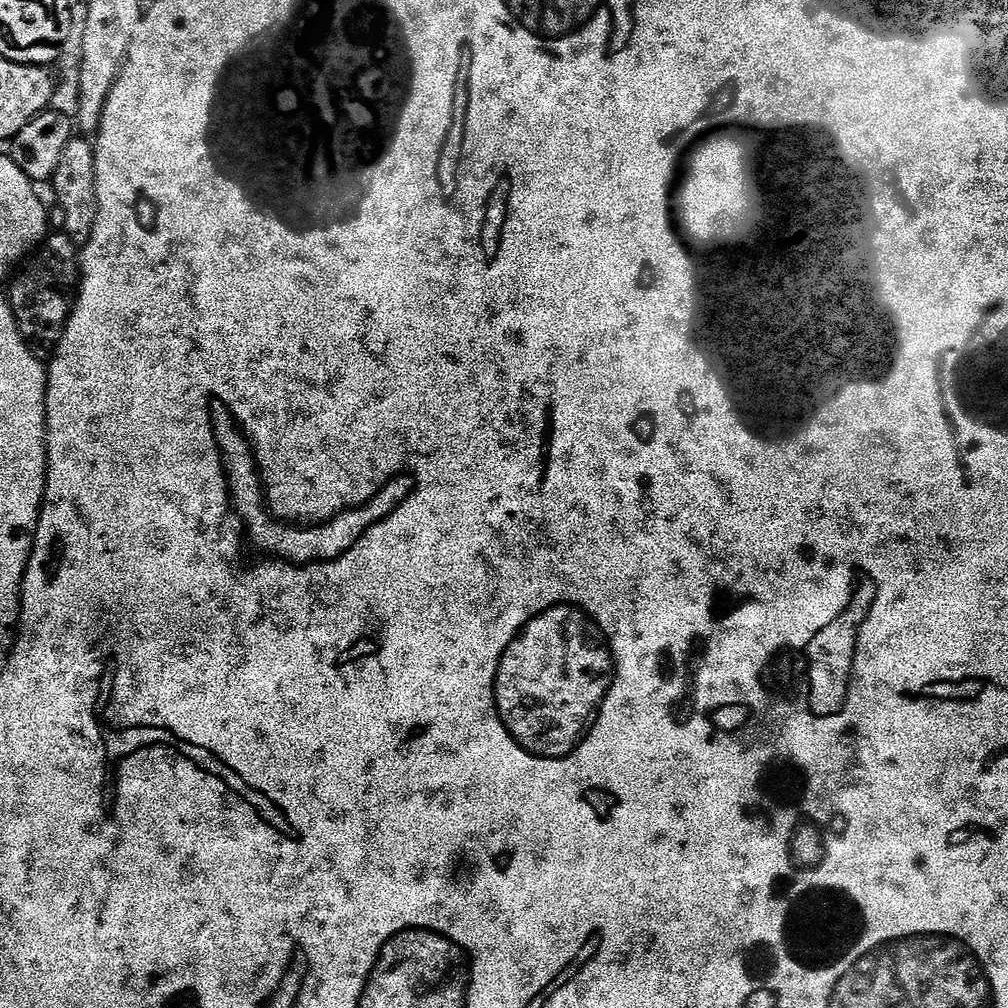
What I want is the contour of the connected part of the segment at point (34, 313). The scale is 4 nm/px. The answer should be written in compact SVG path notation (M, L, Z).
M53 231L36 249L27 264L28 269L24 273L21 271L11 281L11 284L13 283L12 292L10 291L12 313L25 340L29 342L37 340L40 344L52 346L63 334L72 307L76 305L80 287L80 252L67 232Z

